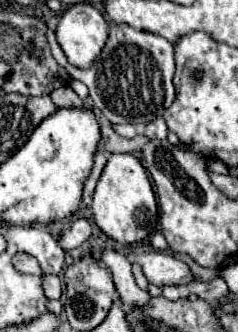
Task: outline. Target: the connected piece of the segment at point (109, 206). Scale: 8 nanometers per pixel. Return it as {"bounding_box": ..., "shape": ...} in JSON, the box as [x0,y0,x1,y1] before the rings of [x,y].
{"bounding_box":[91,154,159,244],"shape":[[[111,154],[111,158],[107,160],[107,166],[97,182],[91,210],[93,210],[97,226],[109,238],[113,238],[121,244],[139,242],[155,230],[155,224],[159,218],[155,194],[153,194],[145,168],[133,154]]]}

